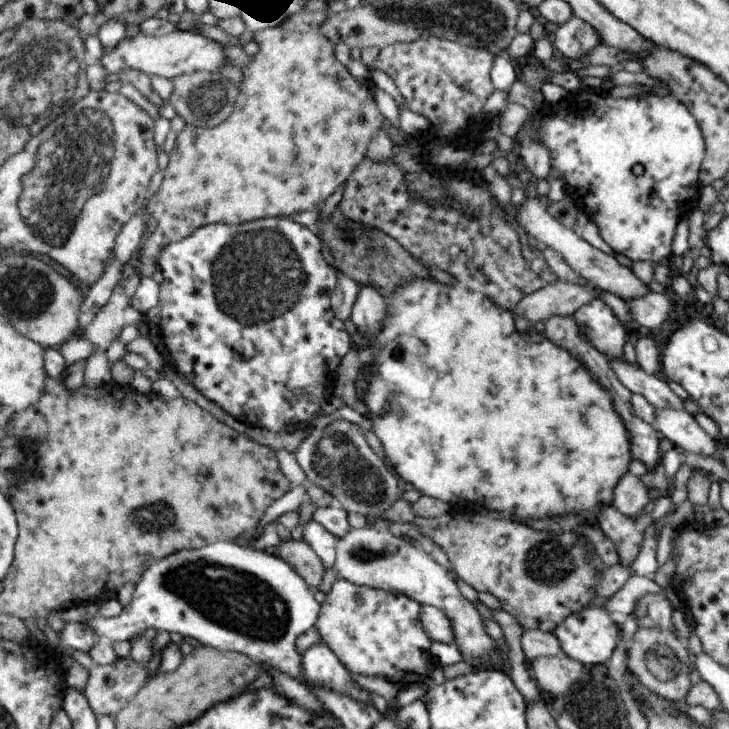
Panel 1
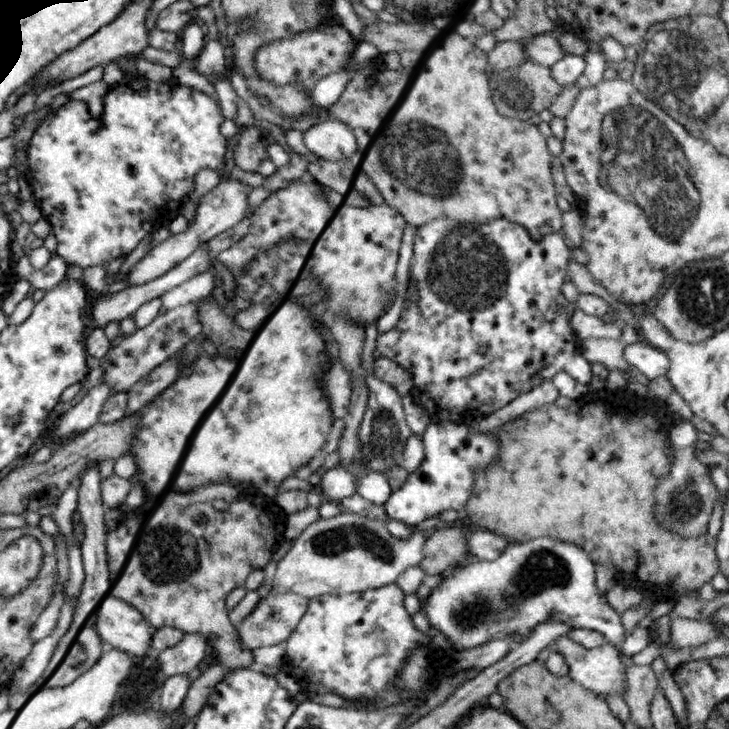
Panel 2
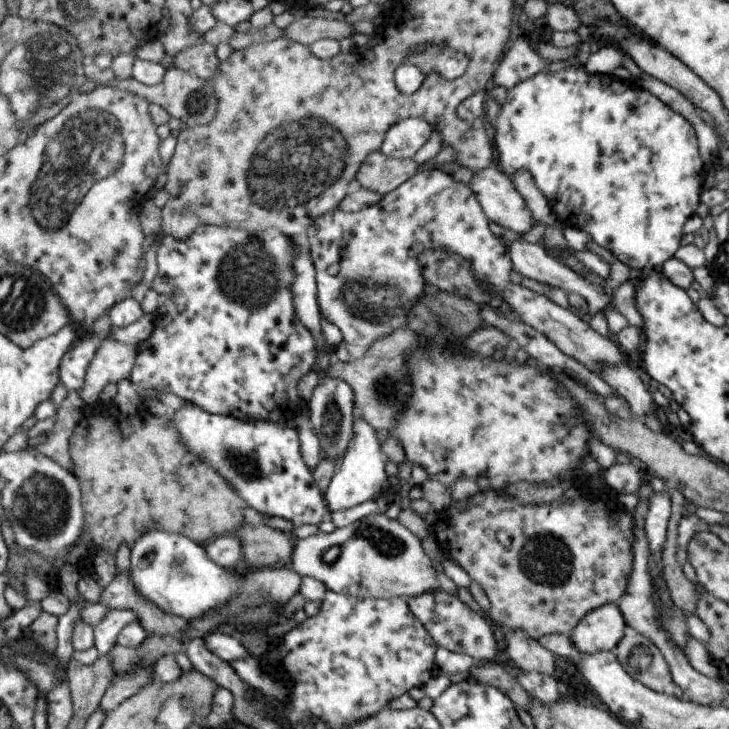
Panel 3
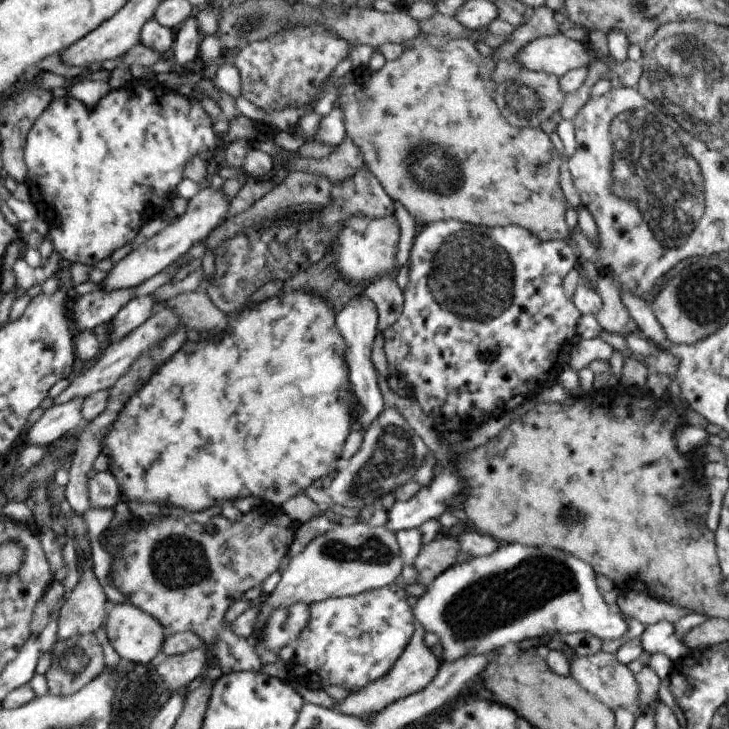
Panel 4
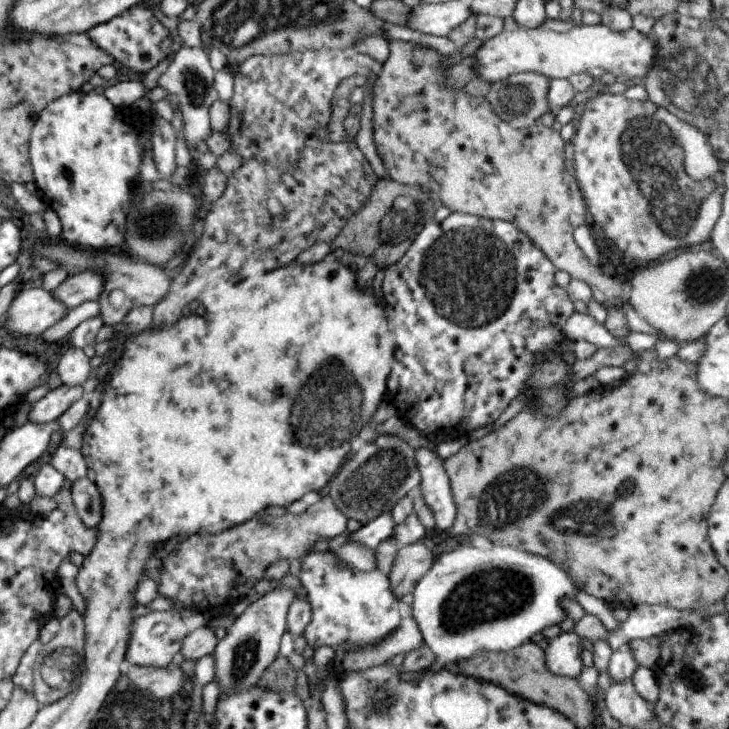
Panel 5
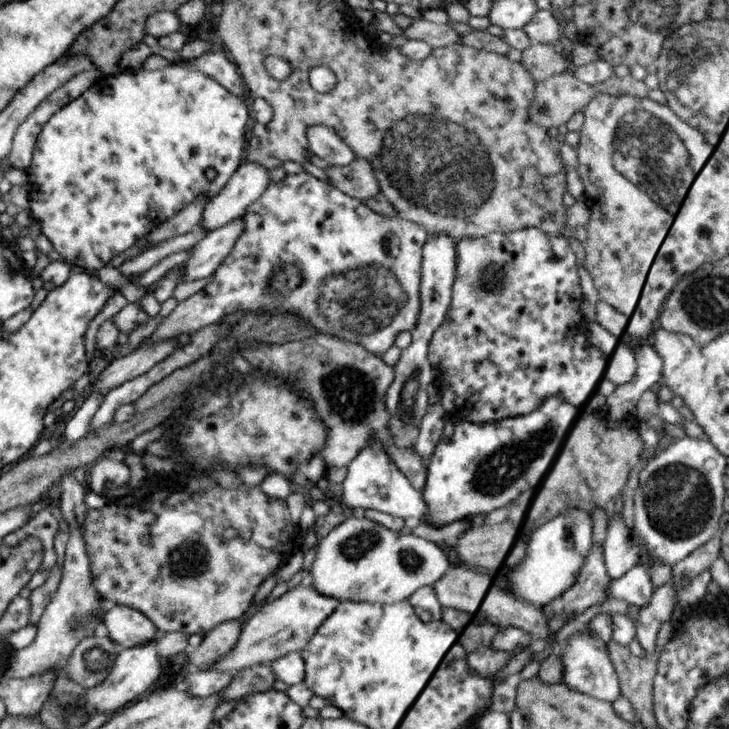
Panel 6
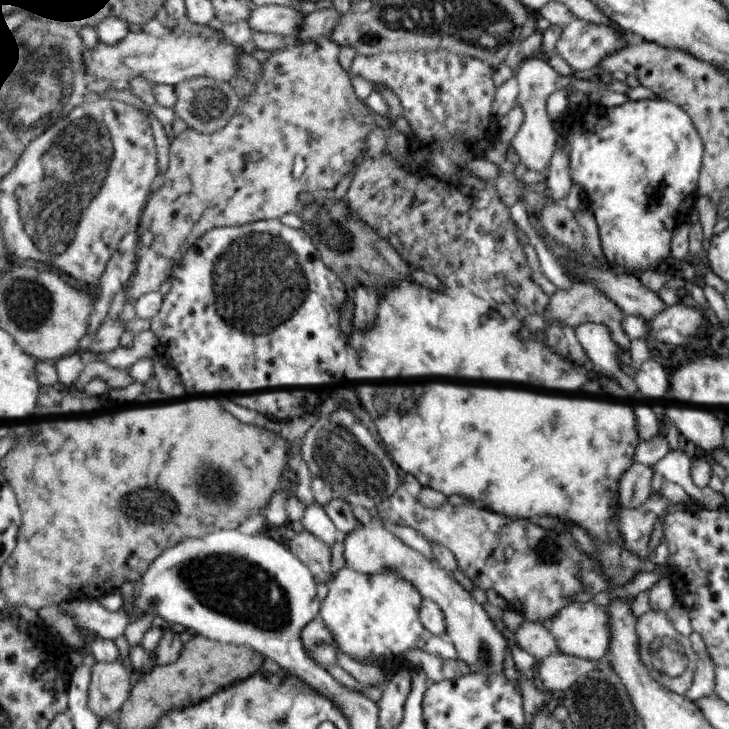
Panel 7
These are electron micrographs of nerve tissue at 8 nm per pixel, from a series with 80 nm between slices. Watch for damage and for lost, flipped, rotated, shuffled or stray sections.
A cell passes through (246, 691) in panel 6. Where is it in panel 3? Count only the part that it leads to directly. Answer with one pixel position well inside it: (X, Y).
(492, 674)

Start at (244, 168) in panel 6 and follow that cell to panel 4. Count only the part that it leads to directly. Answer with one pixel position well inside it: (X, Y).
(207, 209)

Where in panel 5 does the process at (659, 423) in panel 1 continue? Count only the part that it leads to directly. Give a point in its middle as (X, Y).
(18, 449)

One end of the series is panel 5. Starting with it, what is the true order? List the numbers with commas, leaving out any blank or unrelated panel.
5, 7, 1, 4, 2, 3, 6

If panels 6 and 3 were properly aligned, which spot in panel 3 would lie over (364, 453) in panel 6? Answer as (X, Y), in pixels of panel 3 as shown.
(369, 450)

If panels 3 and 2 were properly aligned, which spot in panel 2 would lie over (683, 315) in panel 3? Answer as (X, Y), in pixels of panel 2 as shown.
(49, 318)

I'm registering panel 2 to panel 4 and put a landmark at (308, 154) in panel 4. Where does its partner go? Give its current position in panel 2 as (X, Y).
(314, 158)

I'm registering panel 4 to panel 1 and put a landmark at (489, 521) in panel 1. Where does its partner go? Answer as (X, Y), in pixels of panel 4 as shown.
(239, 521)

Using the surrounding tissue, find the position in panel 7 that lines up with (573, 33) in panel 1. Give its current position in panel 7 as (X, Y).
(573, 38)

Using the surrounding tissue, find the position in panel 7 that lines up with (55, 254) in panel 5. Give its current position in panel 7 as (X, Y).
(673, 266)

